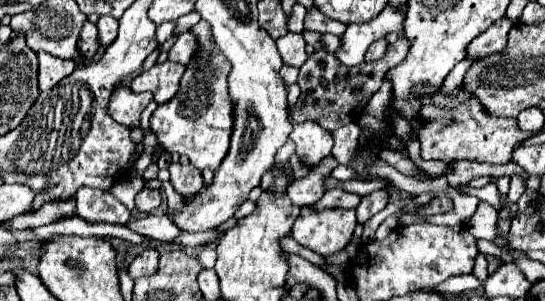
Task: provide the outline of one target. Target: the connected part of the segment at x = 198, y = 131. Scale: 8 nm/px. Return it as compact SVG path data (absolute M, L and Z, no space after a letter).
M201 19L191 29L191 33L197 37L197 53L185 67L183 79L179 83L179 95L153 111L149 127L167 153L187 155L197 169L211 167L215 171L227 155L233 131L231 99L227 91L231 63L227 63L227 57L219 51L219 47L215 47L215 39L211 39L211 27L207 27L207 21Z

